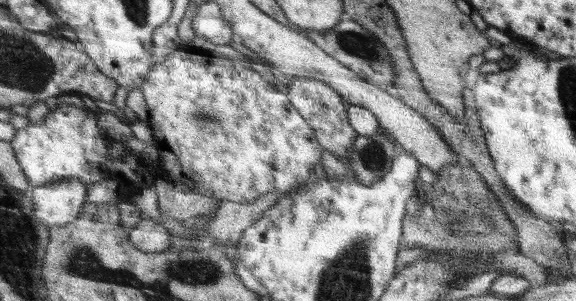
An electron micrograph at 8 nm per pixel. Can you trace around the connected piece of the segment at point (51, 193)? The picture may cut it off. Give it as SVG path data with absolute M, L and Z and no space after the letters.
M68 178L29 189L36 220L48 229L68 224L83 208L86 187L79 178Z

